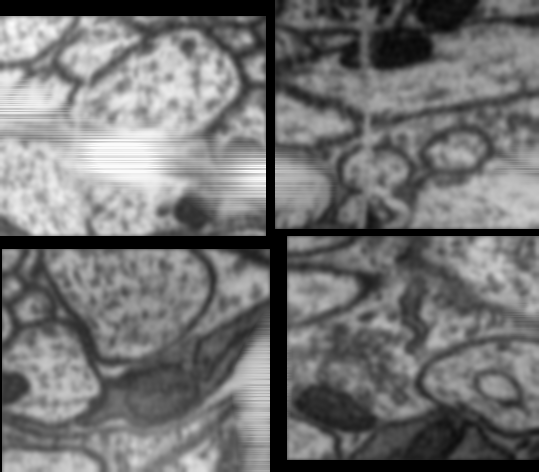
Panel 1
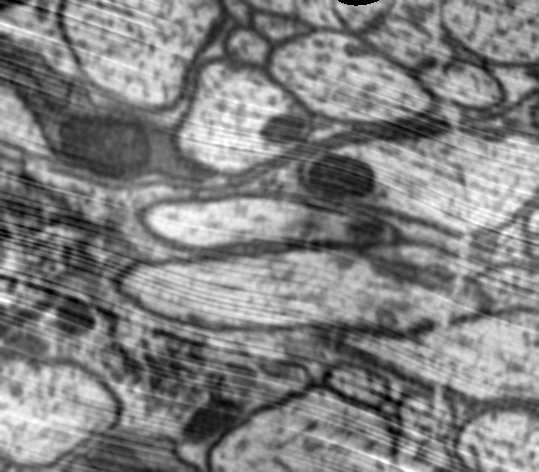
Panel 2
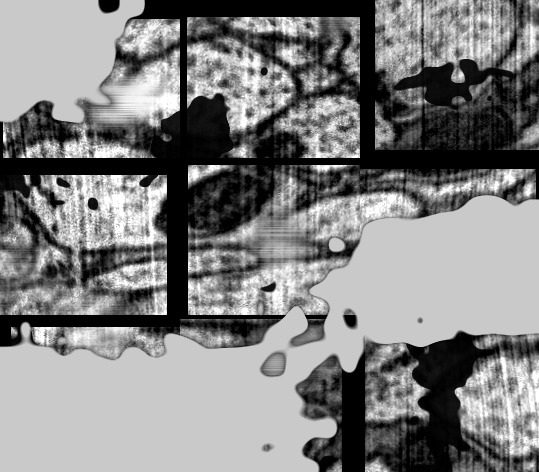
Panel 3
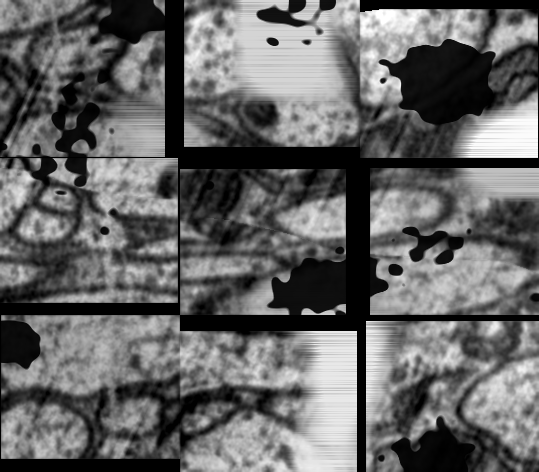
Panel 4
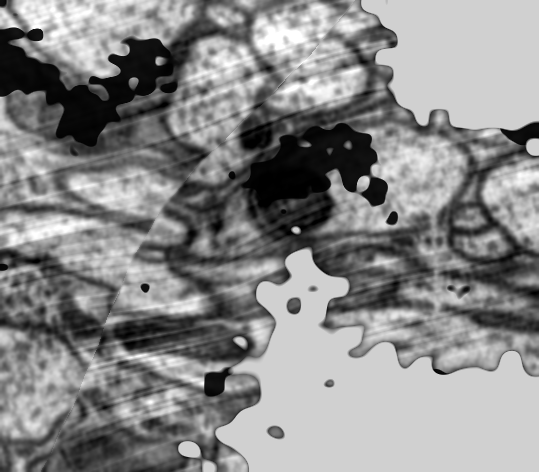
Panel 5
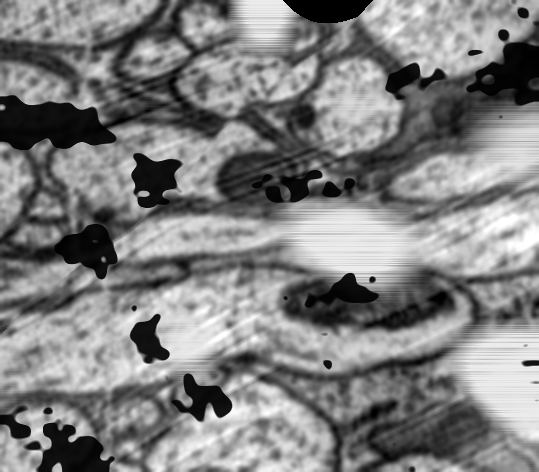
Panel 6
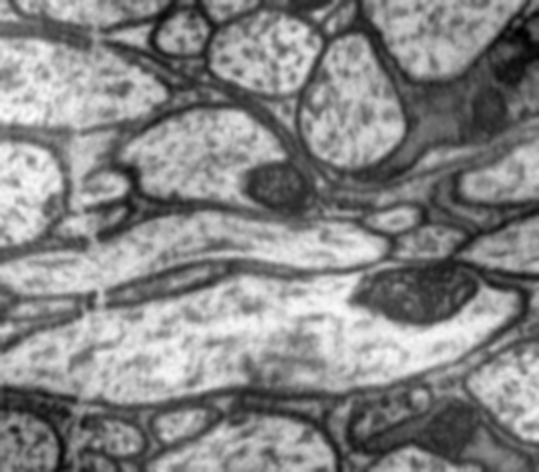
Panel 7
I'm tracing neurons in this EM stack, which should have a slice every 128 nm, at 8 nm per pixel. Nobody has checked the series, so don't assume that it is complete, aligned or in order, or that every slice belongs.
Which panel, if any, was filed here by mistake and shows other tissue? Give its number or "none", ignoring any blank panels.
none

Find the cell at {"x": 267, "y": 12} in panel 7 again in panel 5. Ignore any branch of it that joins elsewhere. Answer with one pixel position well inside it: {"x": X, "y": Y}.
{"x": 309, "y": 42}

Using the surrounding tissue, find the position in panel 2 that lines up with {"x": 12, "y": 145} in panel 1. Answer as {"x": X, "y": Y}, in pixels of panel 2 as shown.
{"x": 521, "y": 141}

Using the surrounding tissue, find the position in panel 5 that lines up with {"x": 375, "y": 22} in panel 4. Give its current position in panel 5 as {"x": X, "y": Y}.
{"x": 145, "y": 4}

